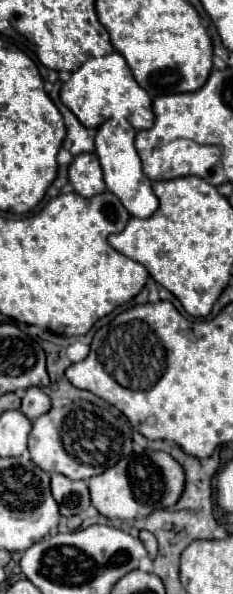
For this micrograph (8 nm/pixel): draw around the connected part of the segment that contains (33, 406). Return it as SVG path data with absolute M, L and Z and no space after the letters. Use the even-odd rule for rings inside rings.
M28 387L26 389L26 395L22 397L22 407L20 411L30 419L34 421L38 415L46 413L50 409L50 397L38 389L38 387Z

